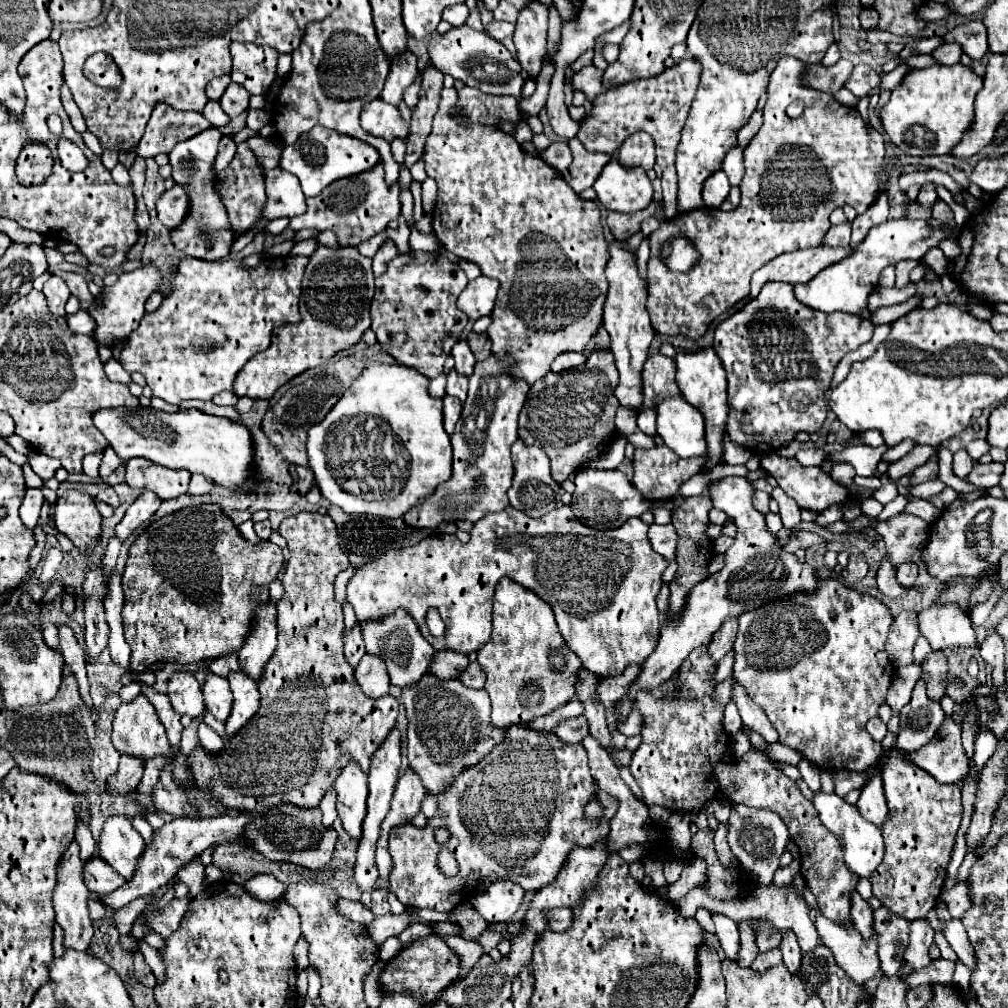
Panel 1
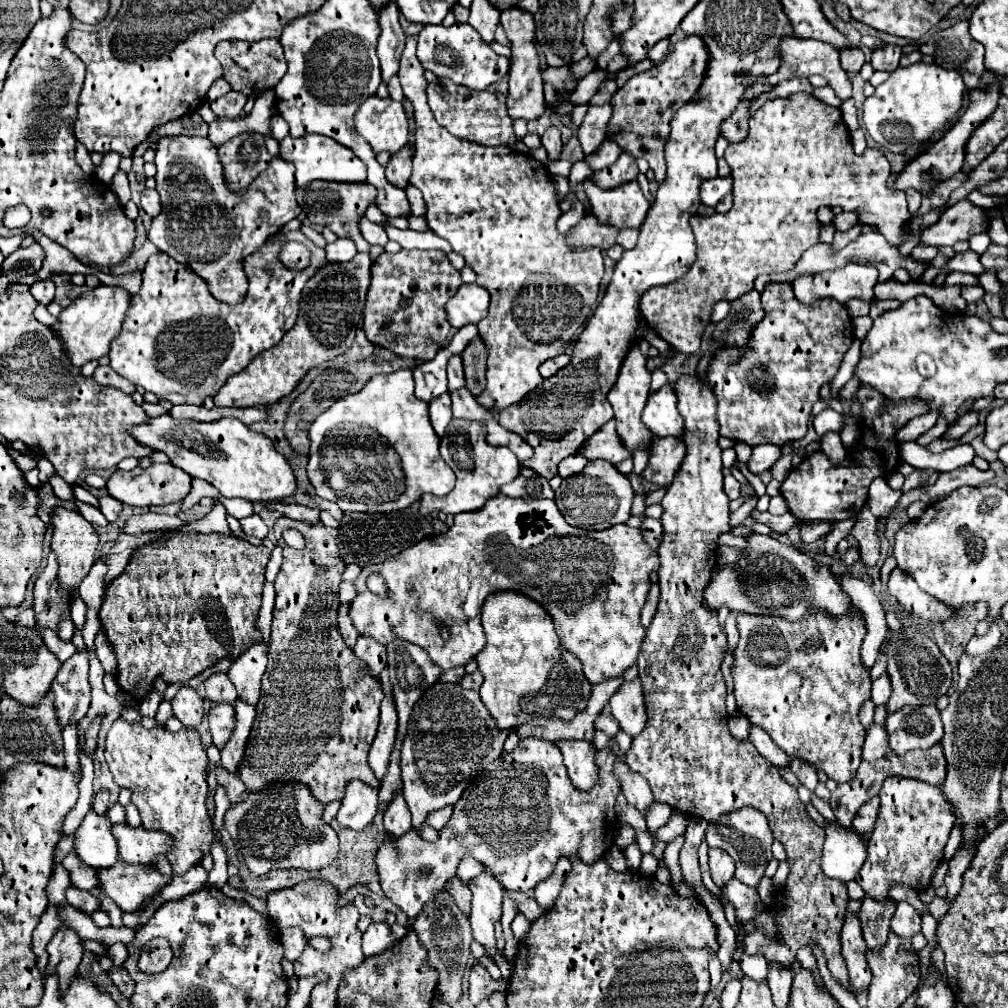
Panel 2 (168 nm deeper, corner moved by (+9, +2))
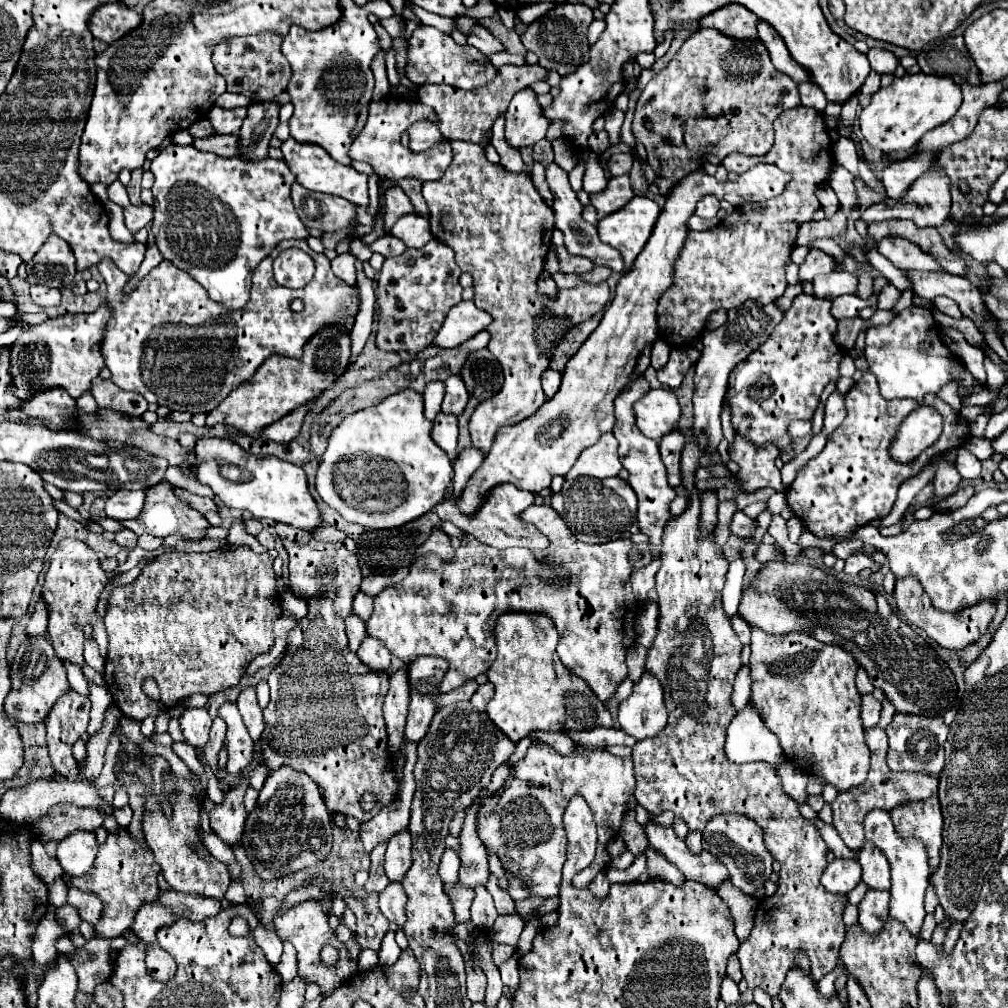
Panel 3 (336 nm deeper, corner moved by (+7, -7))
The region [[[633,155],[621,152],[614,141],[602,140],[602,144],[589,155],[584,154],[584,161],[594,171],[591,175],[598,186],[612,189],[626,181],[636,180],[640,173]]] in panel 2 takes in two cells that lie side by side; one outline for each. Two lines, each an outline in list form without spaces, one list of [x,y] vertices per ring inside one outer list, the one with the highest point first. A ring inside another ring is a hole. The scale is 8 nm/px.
[[[602,140],[602,144],[593,153],[584,154],[584,161],[592,171],[598,172],[613,165],[618,159],[620,152],[620,146],[616,145],[614,141]]]
[[[620,152],[613,165],[598,172],[593,172],[591,175],[598,186],[603,187],[603,189],[612,189],[625,184],[626,181],[636,180],[640,171],[634,158],[633,155]]]

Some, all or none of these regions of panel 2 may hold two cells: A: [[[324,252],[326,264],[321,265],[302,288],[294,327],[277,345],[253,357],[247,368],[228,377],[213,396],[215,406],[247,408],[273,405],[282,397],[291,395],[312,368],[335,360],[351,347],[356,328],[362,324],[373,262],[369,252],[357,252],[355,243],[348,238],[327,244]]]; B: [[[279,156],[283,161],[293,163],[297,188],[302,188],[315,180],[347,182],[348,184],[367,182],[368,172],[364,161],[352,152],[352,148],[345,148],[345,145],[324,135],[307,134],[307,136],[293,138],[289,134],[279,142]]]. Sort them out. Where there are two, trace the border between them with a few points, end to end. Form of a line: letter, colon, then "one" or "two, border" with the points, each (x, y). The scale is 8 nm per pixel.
A: two, border (357, 252), (347, 261), (327, 262)
B: one

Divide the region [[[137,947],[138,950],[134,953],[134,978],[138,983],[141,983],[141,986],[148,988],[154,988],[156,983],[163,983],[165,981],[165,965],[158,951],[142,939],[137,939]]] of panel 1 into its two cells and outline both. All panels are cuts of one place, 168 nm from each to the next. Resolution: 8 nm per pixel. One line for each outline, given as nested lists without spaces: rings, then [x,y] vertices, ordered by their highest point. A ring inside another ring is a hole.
[[[137,939],[137,947],[138,951],[143,954],[147,966],[150,968],[151,972],[153,972],[154,977],[156,977],[156,981],[163,983],[163,981],[165,981],[165,965],[158,951],[142,939]]]
[[[138,950],[134,953],[133,975],[137,979],[137,982],[141,983],[141,986],[144,987],[154,988],[156,983],[158,983],[153,972],[147,966],[147,962],[144,961],[143,954]]]

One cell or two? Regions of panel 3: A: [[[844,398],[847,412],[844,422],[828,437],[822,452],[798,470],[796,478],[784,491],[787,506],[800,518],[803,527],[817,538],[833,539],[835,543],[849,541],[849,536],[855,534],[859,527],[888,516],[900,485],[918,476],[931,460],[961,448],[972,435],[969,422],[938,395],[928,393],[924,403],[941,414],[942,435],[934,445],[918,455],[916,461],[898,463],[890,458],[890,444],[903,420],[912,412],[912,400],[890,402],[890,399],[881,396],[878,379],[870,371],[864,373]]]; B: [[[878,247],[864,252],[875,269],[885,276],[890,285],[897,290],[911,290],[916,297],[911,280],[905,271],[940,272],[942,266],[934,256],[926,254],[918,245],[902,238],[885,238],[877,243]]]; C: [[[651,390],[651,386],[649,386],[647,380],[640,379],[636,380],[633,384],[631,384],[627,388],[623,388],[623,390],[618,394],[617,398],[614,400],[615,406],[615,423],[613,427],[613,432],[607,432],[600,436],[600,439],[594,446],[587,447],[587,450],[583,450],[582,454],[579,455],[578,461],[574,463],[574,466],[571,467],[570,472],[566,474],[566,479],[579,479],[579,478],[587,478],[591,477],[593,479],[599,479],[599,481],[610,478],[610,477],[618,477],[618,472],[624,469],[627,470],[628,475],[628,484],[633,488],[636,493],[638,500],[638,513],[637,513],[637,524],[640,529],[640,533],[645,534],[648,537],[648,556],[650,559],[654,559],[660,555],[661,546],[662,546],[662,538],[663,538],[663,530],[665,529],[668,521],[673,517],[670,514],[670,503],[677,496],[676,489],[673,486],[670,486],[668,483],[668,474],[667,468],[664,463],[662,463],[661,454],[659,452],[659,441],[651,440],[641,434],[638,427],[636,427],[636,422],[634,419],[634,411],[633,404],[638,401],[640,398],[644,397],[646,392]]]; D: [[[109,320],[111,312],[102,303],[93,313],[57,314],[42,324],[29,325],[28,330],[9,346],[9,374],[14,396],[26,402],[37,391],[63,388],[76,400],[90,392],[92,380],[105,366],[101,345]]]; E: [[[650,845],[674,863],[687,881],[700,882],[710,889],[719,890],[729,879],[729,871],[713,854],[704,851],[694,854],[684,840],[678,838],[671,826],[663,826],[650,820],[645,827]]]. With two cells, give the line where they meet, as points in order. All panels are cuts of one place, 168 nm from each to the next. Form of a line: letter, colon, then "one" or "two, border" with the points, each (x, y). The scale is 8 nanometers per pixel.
A: one
B: two, border (877, 248), (894, 265), (904, 271)
C: two, border (613, 432), (618, 442), (617, 456), (622, 467)
D: one
E: one

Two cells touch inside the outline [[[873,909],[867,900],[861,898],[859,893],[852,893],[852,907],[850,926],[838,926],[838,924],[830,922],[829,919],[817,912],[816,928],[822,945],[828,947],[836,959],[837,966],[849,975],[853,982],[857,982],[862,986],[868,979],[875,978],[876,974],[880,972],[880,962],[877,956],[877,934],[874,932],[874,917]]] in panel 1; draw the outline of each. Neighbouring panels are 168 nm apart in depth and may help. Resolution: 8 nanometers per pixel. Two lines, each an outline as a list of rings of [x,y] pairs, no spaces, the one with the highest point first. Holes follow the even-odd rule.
[[[852,893],[852,907],[850,912],[852,924],[857,929],[860,937],[866,942],[875,933],[873,911],[867,900],[861,898],[859,893]]]
[[[819,911],[816,915],[816,928],[822,945],[828,947],[837,966],[841,967],[853,982],[862,986],[880,972],[876,933],[866,942],[853,924],[838,926]]]

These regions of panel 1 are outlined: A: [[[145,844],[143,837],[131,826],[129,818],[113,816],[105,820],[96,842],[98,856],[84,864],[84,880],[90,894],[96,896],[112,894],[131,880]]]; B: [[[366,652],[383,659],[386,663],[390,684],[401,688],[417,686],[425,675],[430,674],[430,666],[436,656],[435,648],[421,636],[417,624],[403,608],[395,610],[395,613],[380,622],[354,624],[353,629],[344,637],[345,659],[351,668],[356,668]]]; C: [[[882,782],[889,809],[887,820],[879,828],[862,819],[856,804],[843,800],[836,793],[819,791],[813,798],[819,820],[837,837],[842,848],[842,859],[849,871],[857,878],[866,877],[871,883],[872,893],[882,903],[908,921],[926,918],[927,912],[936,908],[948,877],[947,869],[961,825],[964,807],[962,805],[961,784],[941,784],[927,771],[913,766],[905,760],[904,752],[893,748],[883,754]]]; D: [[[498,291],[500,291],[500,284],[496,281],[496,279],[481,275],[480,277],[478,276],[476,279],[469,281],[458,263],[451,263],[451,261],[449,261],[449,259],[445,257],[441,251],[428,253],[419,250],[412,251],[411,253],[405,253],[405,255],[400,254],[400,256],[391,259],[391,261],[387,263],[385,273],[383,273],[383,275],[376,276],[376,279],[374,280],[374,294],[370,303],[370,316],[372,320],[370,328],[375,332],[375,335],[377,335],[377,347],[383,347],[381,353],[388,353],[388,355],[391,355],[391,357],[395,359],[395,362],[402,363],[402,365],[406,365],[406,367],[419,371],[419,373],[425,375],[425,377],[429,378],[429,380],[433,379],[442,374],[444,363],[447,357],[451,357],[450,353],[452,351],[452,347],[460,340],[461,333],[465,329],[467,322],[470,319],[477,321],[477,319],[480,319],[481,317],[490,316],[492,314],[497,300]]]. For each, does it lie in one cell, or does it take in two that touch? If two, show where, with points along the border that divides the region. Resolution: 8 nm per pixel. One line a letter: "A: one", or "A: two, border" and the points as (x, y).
A: two, border (97, 857), (104, 860), (127, 880)
B: two, border (358, 623), (363, 635), (366, 651)
C: two, border (881, 828), (884, 845), (883, 856), (869, 878)
D: two, border (468, 280), (464, 289), (456, 298), (456, 306), (469, 319)

